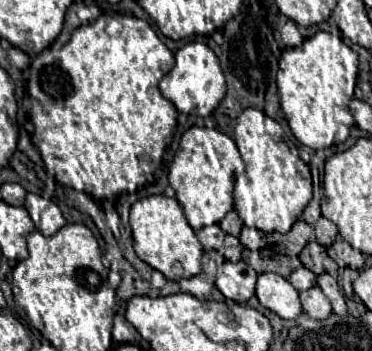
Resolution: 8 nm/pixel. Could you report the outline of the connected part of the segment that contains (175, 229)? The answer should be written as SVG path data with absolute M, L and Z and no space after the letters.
M149 195L131 205L129 225L133 231L133 249L147 265L161 271L167 279L179 281L201 273L203 247L187 223L177 199L167 195Z

